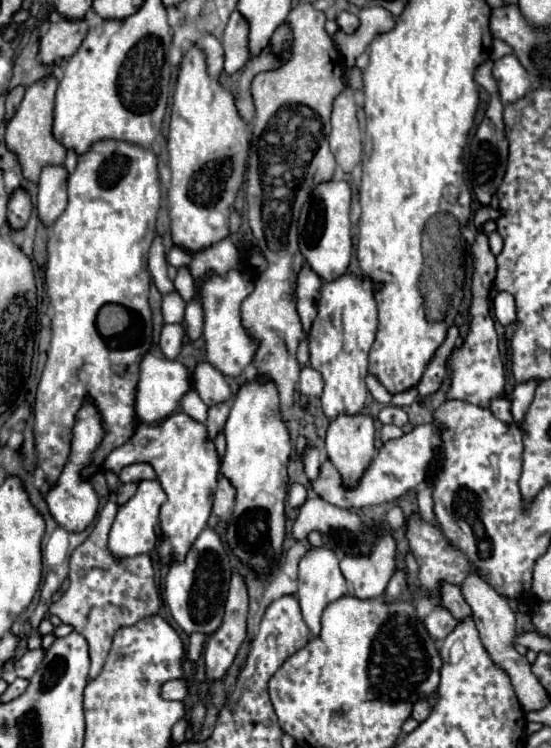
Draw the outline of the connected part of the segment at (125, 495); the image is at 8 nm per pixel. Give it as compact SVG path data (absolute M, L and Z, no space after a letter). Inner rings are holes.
M137 483L119 485L119 489L117 489L117 505L123 505L125 501L129 501L135 491L137 491Z

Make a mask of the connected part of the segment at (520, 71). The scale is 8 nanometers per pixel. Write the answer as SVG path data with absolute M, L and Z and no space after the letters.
M505 55L493 63L493 77L497 81L499 97L503 103L519 101L531 85L525 67L517 61L515 55Z

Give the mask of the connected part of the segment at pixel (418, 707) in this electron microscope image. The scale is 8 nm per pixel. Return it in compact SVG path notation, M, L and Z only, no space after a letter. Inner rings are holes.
M421 699L421 701L417 701L417 703L413 705L413 713L411 713L411 717L417 719L417 721L421 723L421 721L425 721L425 717L429 715L429 711L431 711L429 701L427 701L427 699Z

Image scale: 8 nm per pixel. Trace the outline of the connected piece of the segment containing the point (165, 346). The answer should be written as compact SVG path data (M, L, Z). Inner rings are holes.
M181 323L175 325L165 325L161 331L161 339L159 339L159 349L163 351L163 355L167 359L175 359L181 353L183 347L183 337L185 337L185 329Z

